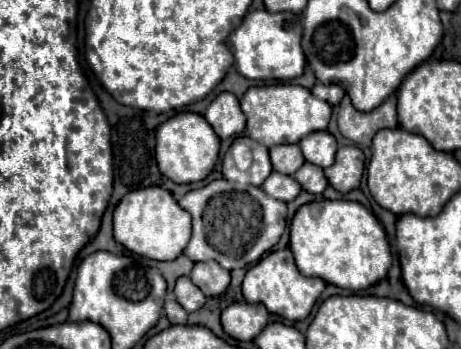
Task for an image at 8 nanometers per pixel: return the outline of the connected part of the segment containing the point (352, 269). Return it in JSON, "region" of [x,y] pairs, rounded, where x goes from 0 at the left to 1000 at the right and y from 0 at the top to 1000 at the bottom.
{"region":[[[683,573],[653,590],[631,630],[627,711],[657,791],[688,791],[766,837],[831,802],[848,762],[848,716],[826,636],[787,585],[757,573]]]}

